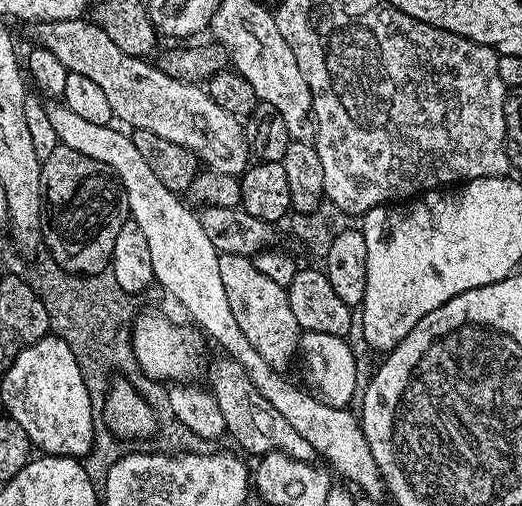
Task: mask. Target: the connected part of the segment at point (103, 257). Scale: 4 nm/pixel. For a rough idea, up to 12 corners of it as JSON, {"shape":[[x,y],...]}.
{"shape":[[60,145],[42,159],[41,243],[104,274],[129,219],[118,177]]}

